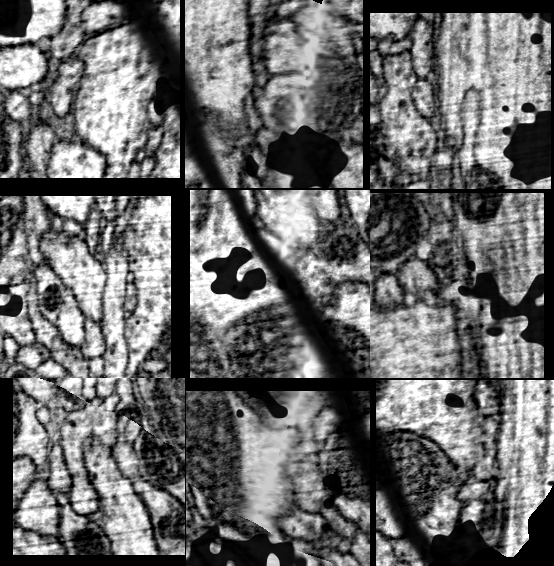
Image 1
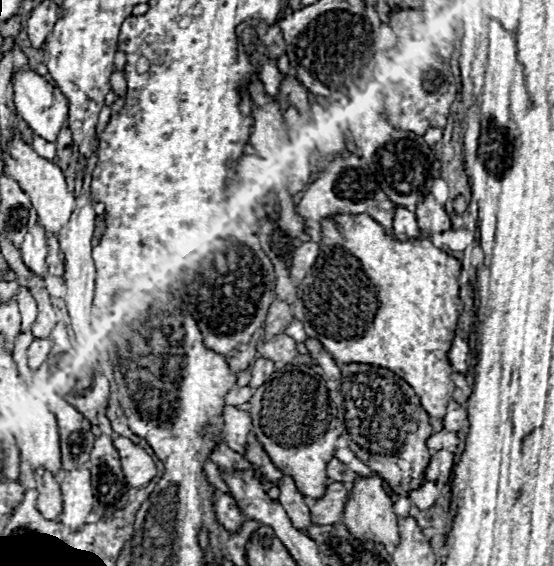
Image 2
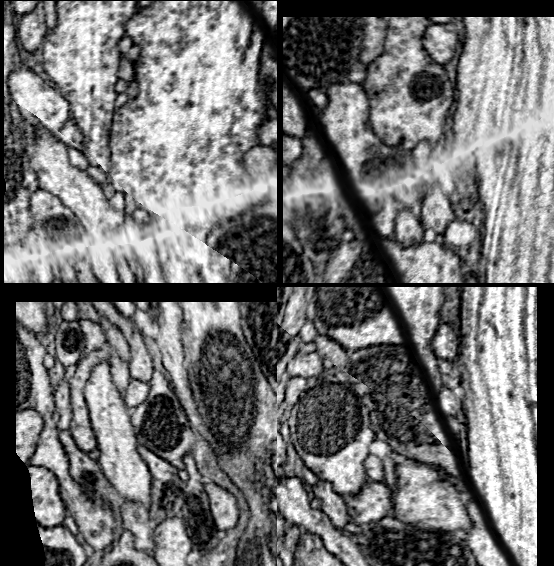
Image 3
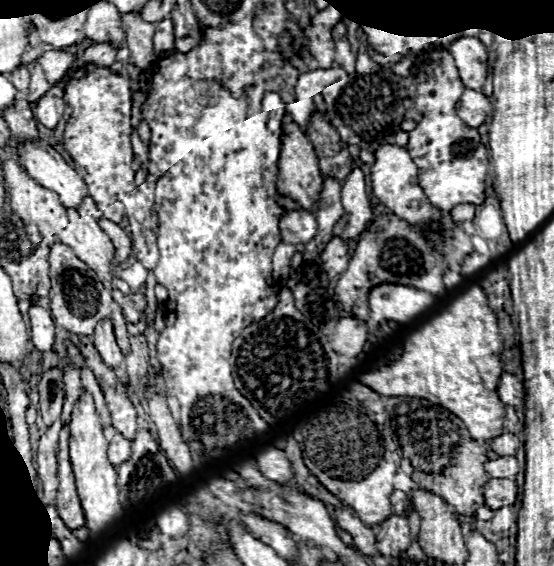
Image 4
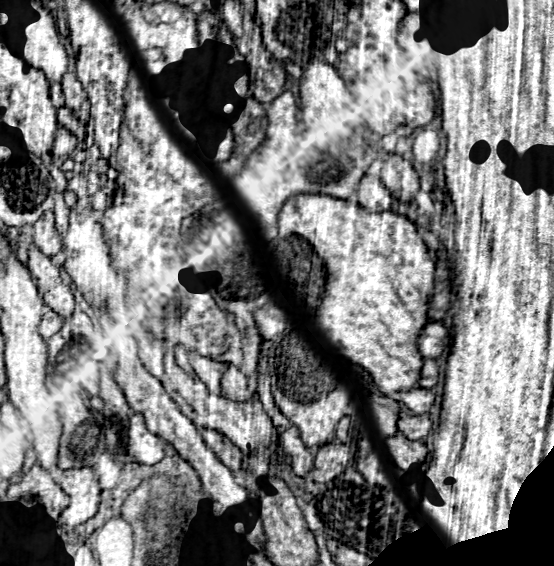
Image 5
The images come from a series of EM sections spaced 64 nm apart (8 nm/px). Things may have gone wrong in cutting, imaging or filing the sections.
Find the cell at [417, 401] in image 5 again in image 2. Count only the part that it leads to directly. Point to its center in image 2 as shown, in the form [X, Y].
[456, 417]

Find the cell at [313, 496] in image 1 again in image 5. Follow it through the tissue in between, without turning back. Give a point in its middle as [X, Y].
[235, 385]

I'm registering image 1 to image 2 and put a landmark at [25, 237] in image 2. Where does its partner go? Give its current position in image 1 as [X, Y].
[58, 316]

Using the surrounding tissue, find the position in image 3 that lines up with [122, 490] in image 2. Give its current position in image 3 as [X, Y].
[216, 532]

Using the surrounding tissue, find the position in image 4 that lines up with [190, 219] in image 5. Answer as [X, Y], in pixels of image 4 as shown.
[237, 340]

